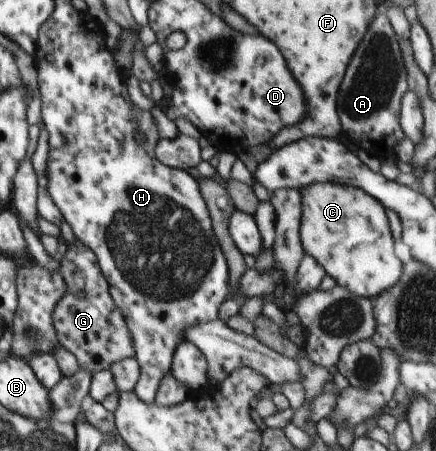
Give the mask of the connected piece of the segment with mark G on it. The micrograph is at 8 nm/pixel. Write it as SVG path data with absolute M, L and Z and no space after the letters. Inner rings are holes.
M76 238L72 244L68 244L59 272L67 281L69 291L55 310L55 328L62 347L76 356L81 369L93 374L110 369L112 365L127 358L134 358L137 351L133 335L122 310L110 295L108 280L97 262L95 253L83 241ZM77 291L84 291L82 299L76 296Z

